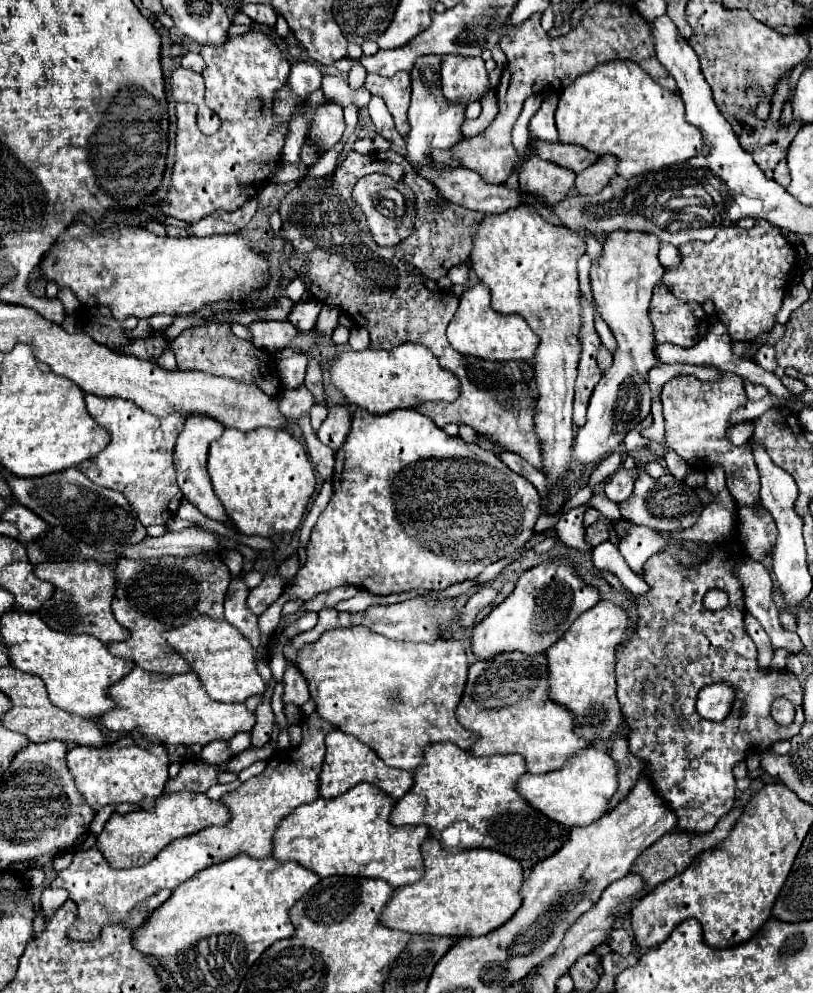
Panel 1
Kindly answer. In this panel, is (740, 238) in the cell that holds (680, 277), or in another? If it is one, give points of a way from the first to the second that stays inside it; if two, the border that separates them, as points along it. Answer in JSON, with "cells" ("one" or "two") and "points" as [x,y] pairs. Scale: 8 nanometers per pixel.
{"cells":"one","points":[[710,275],[723,252]]}

